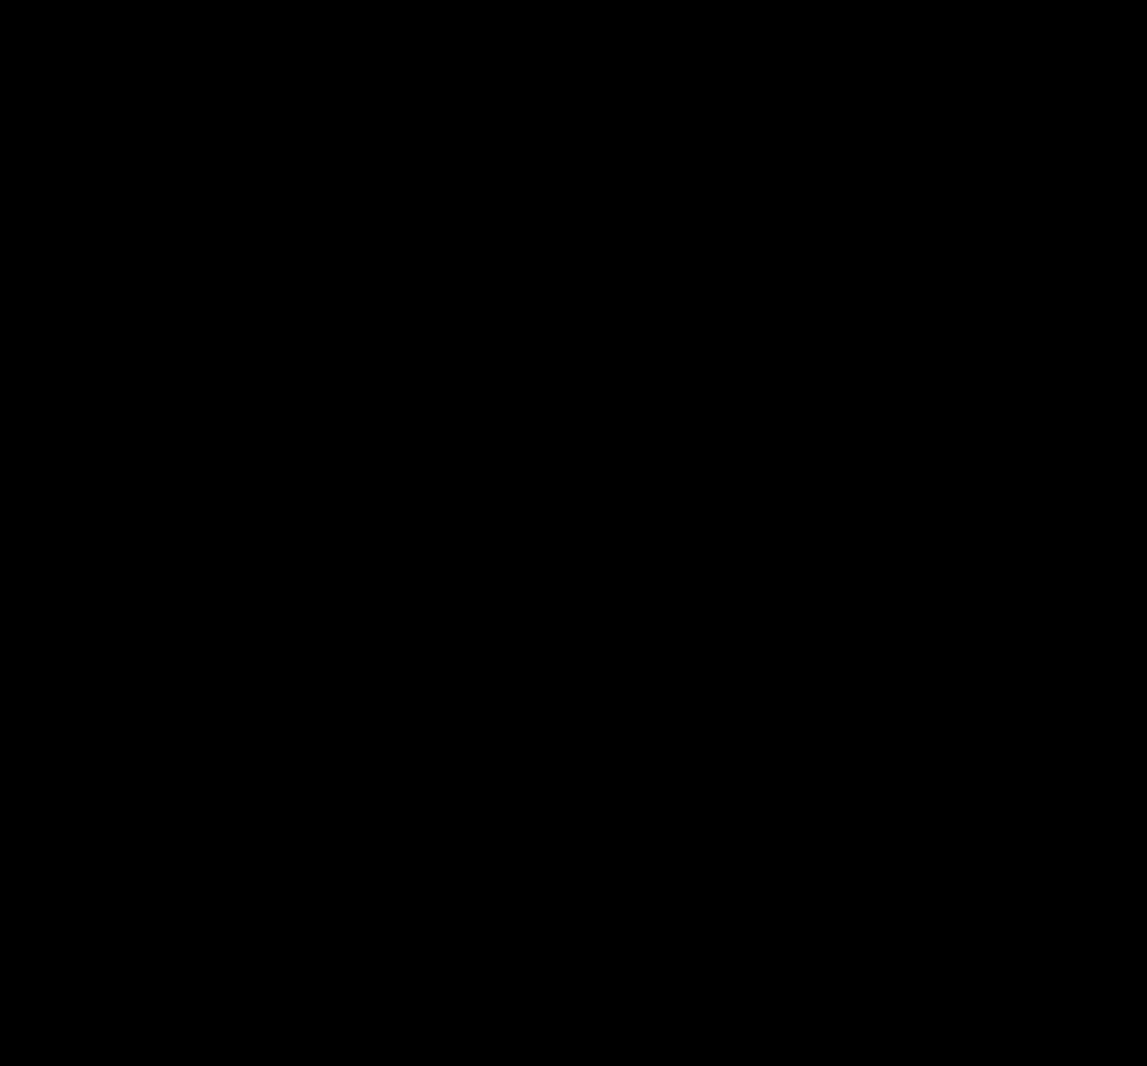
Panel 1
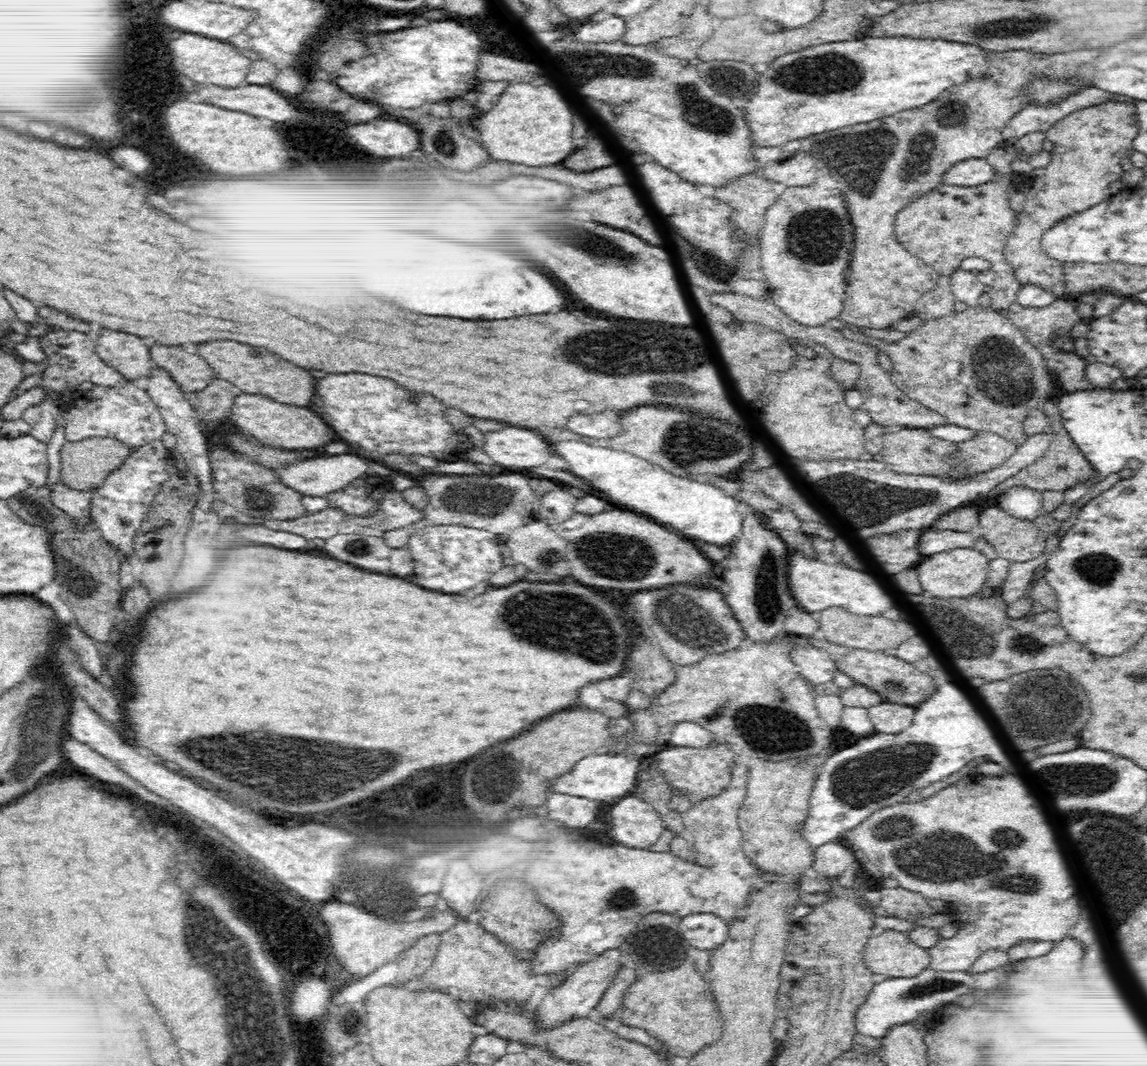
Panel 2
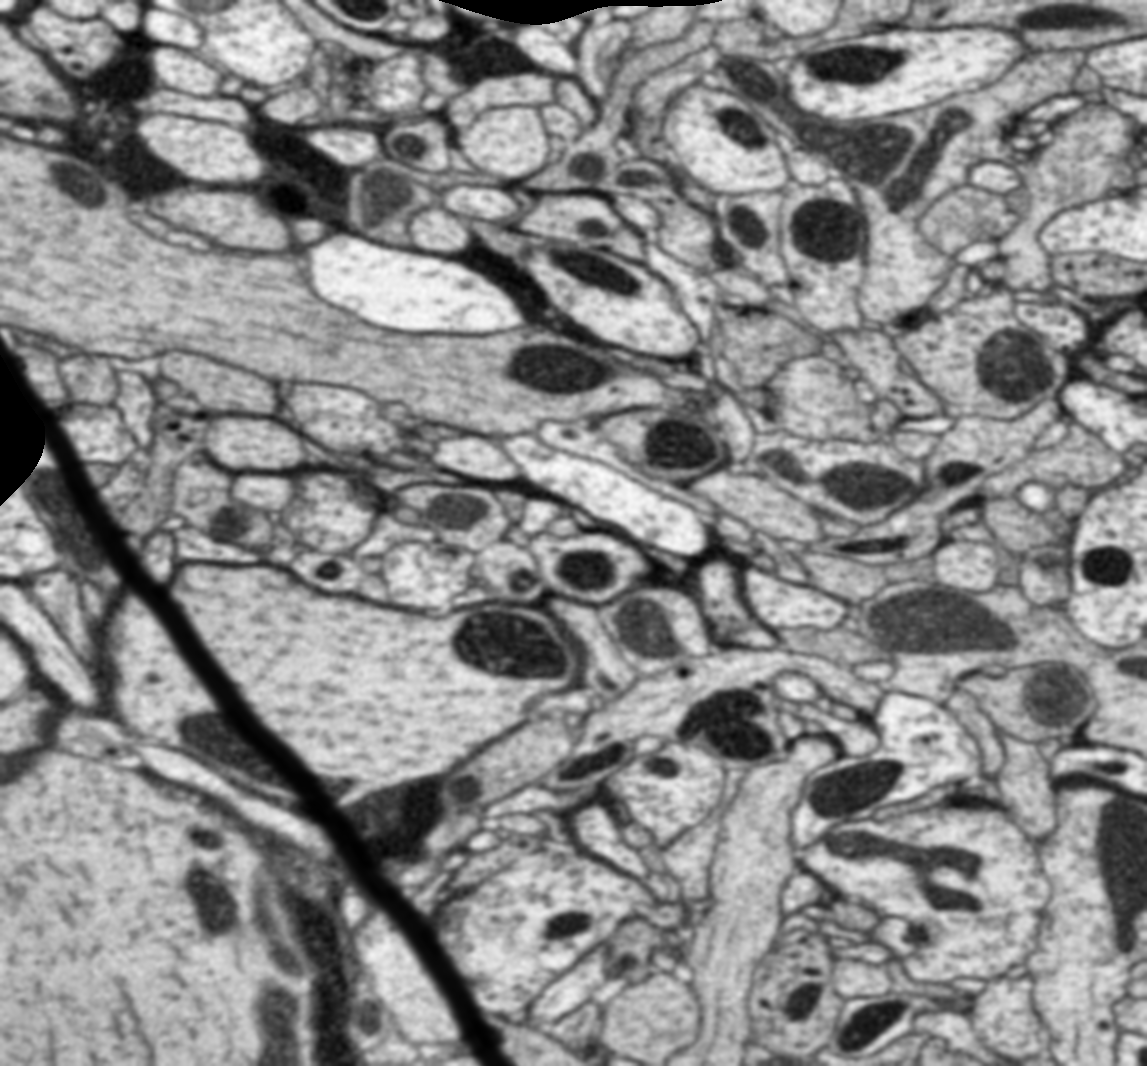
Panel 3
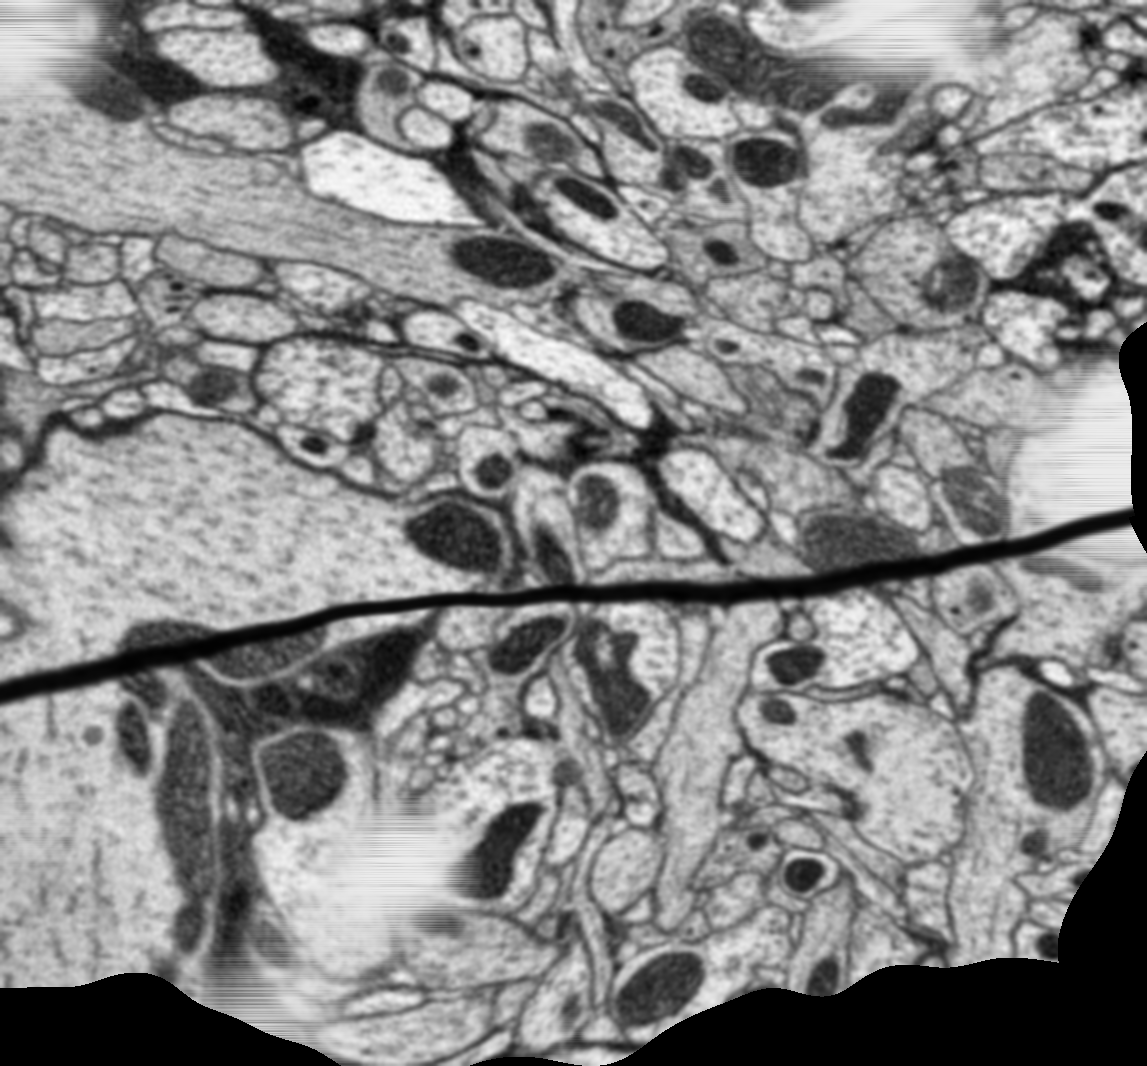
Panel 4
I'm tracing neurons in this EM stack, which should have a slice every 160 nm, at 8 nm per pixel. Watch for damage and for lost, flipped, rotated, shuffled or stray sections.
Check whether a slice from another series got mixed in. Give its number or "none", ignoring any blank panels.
none

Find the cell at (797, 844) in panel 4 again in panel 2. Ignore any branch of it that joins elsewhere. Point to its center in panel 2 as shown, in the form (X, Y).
(890, 954)

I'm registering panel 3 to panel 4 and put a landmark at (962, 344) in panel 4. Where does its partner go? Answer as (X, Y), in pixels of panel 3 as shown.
(1031, 422)

